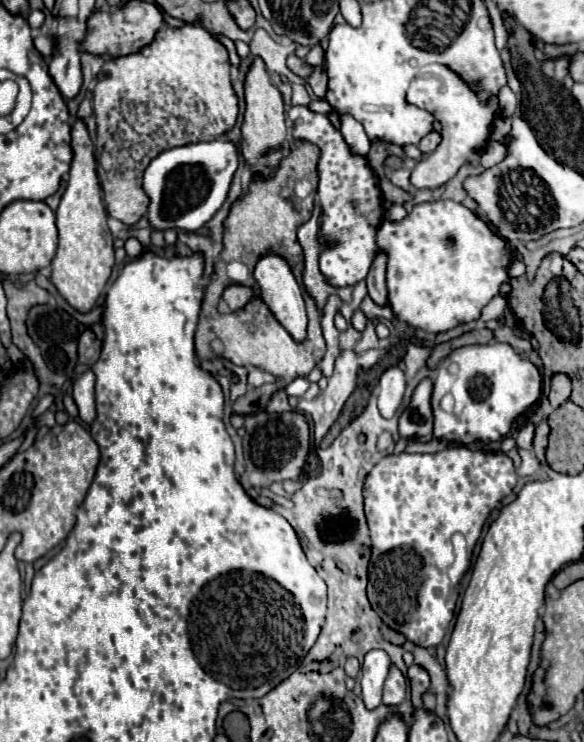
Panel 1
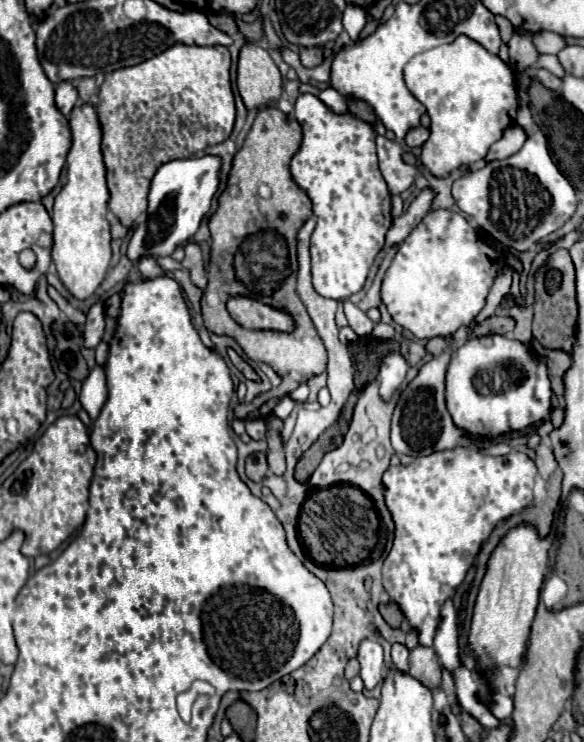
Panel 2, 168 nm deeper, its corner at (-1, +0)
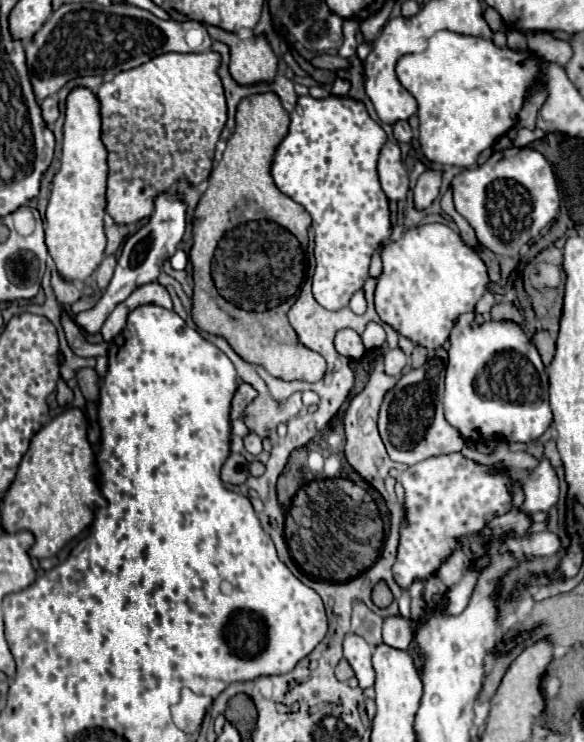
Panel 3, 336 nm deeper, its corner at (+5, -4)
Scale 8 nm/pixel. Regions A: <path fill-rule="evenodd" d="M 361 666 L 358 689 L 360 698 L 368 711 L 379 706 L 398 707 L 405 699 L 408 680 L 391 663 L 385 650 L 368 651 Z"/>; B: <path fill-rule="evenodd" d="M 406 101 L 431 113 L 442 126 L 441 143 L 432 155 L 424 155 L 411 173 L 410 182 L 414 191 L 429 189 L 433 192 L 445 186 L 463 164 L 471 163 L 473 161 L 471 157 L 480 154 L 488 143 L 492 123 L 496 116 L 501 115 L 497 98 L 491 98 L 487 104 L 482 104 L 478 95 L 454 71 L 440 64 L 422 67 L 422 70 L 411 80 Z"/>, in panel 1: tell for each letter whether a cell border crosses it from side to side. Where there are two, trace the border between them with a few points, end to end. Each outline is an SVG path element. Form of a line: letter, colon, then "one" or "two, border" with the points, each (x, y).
A: two, border (392, 664), (383, 683), (382, 703)
B: one

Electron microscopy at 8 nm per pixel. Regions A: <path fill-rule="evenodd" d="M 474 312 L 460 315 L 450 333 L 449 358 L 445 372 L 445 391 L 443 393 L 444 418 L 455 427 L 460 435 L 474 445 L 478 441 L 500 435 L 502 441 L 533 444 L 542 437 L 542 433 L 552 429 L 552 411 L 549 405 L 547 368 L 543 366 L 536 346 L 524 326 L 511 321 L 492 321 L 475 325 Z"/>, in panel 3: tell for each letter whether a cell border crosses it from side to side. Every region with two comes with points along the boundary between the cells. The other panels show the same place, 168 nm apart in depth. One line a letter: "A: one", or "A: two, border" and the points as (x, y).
A: one

